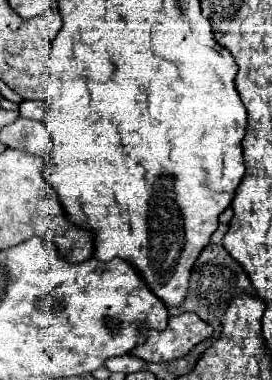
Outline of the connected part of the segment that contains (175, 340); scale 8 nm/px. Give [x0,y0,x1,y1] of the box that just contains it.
[131,313,213,363]

